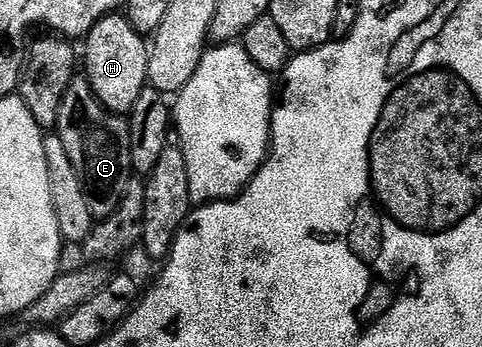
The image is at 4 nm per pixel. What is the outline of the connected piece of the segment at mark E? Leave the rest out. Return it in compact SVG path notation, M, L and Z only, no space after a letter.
M76 76L71 81L61 100L57 132L61 136L61 144L65 144L65 152L69 152L69 160L73 160L73 168L77 168L77 180L81 180L89 212L93 212L97 220L107 218L115 211L133 181L130 127L126 117L111 113L96 100L86 77Z

